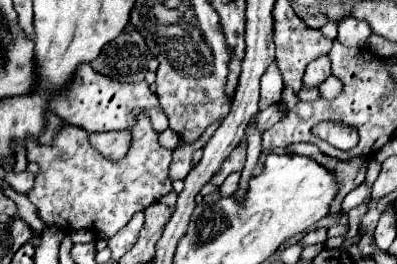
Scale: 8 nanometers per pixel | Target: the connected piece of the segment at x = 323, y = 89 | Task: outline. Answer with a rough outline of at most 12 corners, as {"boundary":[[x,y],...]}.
{"boundary":[[331,75],[319,86],[320,95],[335,99],[343,89],[338,78]]}

